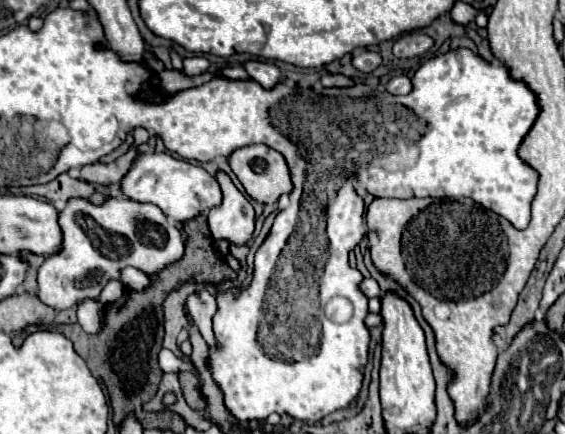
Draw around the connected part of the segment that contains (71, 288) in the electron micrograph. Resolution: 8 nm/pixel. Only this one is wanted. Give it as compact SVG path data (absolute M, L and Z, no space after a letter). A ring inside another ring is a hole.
M71 199L61 211L61 231L61 255L47 257L37 275L37 297L55 311L69 309L85 297L99 297L105 283L109 279L119 279L119 271L127 265L153 275L161 271L165 263L173 263L173 259L181 259L183 255L183 237L163 211L131 199L109 199L105 205L93 205L87 199ZM149 227L155 227L161 233L161 247L141 239L141 231Z

